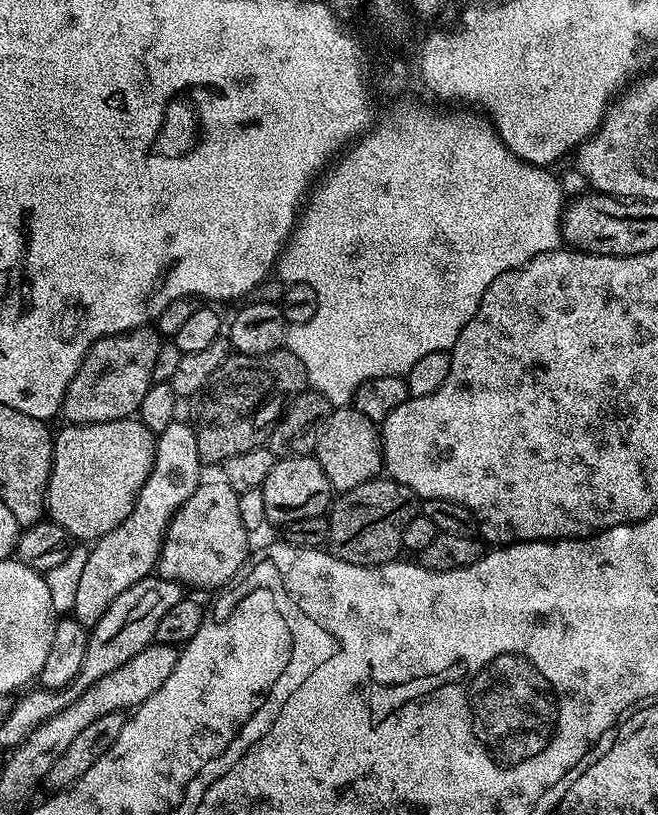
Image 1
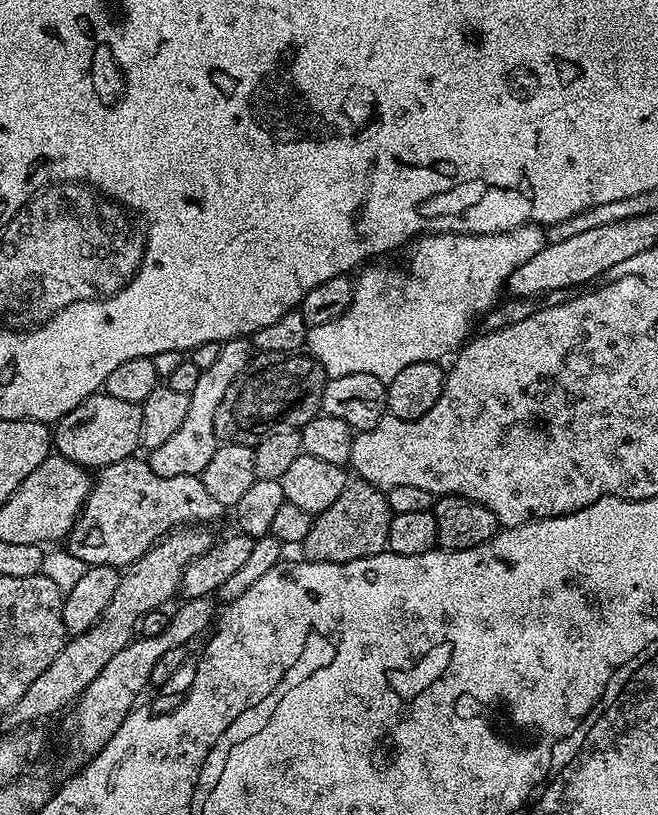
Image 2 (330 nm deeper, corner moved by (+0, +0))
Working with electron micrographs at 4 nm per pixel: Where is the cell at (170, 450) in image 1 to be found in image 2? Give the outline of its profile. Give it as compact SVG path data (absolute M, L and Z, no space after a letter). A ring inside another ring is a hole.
M236 336L232 340L223 341L218 350L218 359L205 368L200 369L200 377L194 390L188 395L190 411L182 426L162 446L151 449L146 459L150 470L154 474L174 478L175 476L199 476L206 470L210 458L214 458L214 450L218 446L216 431L214 430L214 414L218 406L222 406L222 398L226 398L226 390L234 386L234 378L243 374L245 366L252 361L254 344L247 336Z

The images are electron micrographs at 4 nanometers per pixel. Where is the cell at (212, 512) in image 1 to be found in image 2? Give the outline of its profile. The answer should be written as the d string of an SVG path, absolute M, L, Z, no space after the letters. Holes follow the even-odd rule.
M133 458L114 462L110 466L99 469L92 489L84 500L84 509L76 517L74 526L68 531L66 547L74 558L82 558L88 565L105 564L117 570L123 570L134 563L146 550L153 548L156 543L175 529L185 526L208 526L211 520L219 518L226 512L225 505L212 497L199 476L175 476L166 478L154 474L150 470L147 459Z

